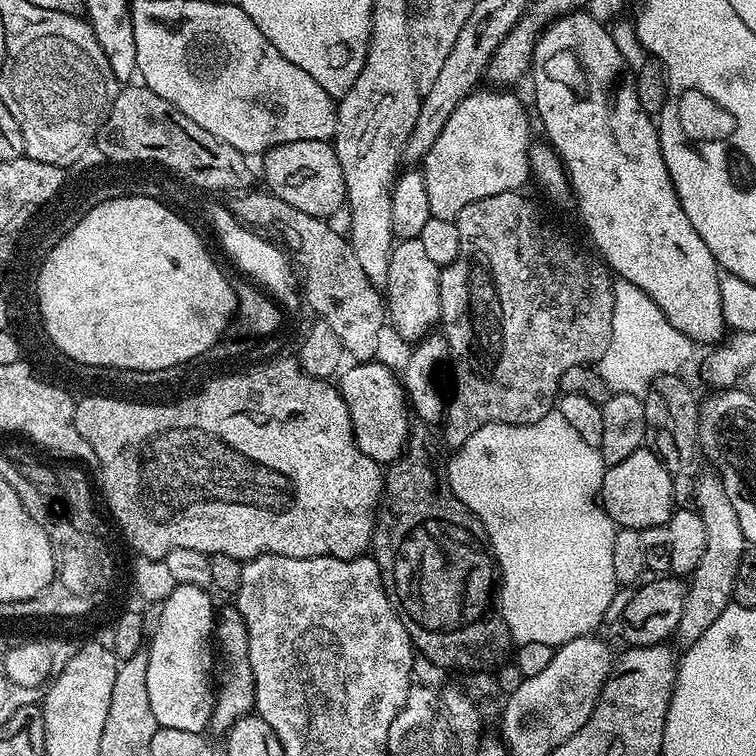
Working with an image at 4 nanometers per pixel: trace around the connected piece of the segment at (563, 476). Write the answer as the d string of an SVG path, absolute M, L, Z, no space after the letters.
M559 410L547 412L538 422L533 424L487 424L482 426L482 430L474 430L470 438L461 448L455 449L451 453L446 467L446 479L450 490L462 502L462 506L476 515L482 522L484 533L488 536L490 551L494 557L495 567L498 569L498 611L502 619L506 622L508 633L512 636L517 645L526 642L546 642L553 646L559 646L570 642L579 636L587 636L595 633L596 616L604 612L604 576L606 580L606 536L604 532L611 533L614 525L611 518L604 513L603 507L598 503L600 487L604 481L605 462L600 457L599 448L586 446L582 442L570 422L562 418Z

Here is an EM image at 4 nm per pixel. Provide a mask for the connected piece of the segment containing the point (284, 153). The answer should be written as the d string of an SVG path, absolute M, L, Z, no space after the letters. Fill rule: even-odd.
M327 140L286 142L275 144L263 153L264 180L267 191L274 193L282 202L290 202L302 214L332 218L346 204L342 166L338 166L338 154Z

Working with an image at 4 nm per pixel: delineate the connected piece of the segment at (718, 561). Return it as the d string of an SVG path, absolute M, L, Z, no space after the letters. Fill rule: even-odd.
M707 471L696 476L694 486L694 510L706 526L706 550L687 581L686 603L682 605L682 618L678 618L674 633L677 645L691 646L698 642L698 638L702 638L702 634L706 634L706 630L710 630L710 626L718 622L718 617L729 611L733 603L734 578L746 549L742 526L738 526L738 514L726 495L726 486L722 486L715 471Z

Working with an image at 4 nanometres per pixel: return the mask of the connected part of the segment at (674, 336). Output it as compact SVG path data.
M617 279L614 294L614 326L610 334L610 346L598 361L600 377L613 393L635 392L643 394L659 376L671 376L692 356L694 341L682 330L674 330L662 314L662 310L638 286Z

